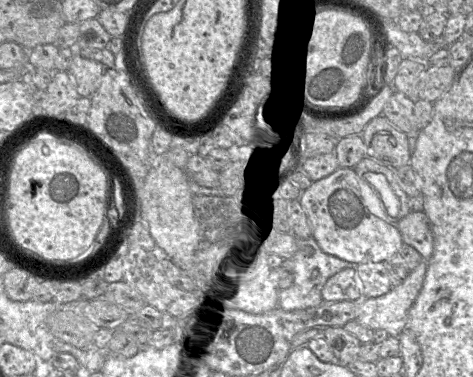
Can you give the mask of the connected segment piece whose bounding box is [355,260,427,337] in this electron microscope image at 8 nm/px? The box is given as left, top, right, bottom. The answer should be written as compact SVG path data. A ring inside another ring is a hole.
M427 261L411 270L404 281L379 297L363 298L358 303L355 320L371 330L382 329L398 337L408 327L409 311L425 278Z

